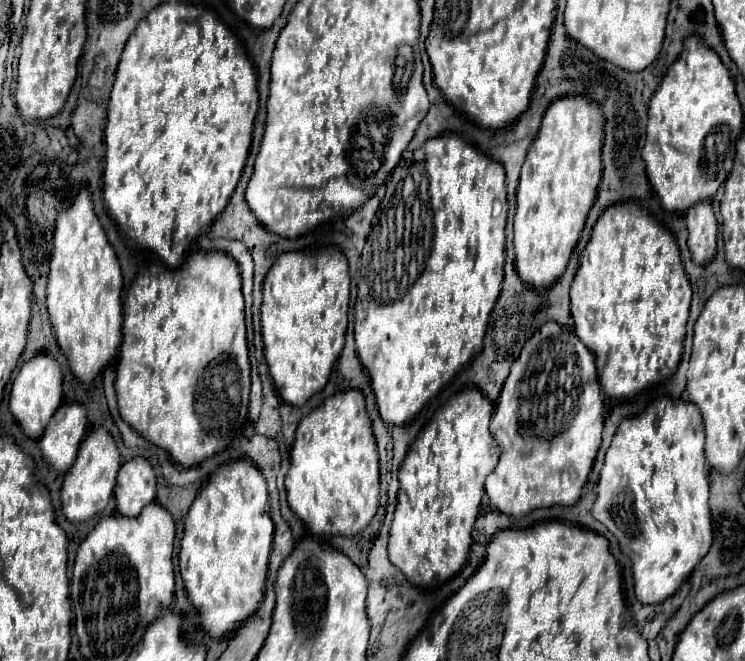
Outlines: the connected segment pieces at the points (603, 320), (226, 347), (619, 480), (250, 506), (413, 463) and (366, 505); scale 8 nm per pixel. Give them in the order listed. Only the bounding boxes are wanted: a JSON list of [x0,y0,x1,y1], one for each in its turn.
[[571,200,693,398],[115,250,249,466],[591,396,711,604],[179,458,273,638],[389,388,497,586],[285,388,379,536]]

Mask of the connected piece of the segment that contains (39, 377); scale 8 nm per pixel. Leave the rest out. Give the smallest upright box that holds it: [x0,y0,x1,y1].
[9,354,63,438]

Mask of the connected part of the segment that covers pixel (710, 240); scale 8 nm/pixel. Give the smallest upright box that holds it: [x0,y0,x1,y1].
[687,200,717,264]

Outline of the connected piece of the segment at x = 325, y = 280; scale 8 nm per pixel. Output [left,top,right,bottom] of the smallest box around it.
[261,246,349,406]

